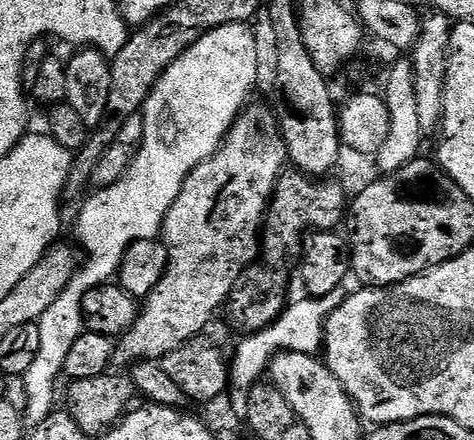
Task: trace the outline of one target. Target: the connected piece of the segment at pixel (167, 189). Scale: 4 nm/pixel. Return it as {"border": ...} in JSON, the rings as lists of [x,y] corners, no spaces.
{"border":[[[238,23],[212,29],[211,32],[202,35],[186,53],[179,55],[179,59],[175,59],[171,67],[167,67],[167,71],[155,83],[151,95],[145,101],[143,110],[145,142],[141,145],[135,163],[131,163],[127,175],[123,175],[119,183],[96,190],[92,194],[94,197],[90,196],[84,202],[86,205],[82,207],[81,214],[77,217],[77,237],[81,240],[83,260],[63,295],[59,295],[59,299],[55,299],[55,303],[51,303],[51,307],[43,311],[41,320],[36,322],[39,327],[39,355],[35,355],[35,363],[31,363],[24,376],[28,397],[27,417],[30,422],[36,423],[47,419],[50,413],[54,412],[57,380],[62,380],[67,355],[75,344],[75,339],[79,339],[79,335],[86,332],[84,296],[93,288],[110,284],[118,276],[123,255],[127,247],[131,247],[131,243],[139,239],[162,236],[165,216],[175,203],[185,182],[185,176],[195,171],[195,167],[199,167],[199,163],[206,161],[212,153],[216,153],[238,117],[250,104],[249,96],[257,85],[257,68],[260,67],[261,61],[257,58],[257,41],[249,28],[248,24]]]}

